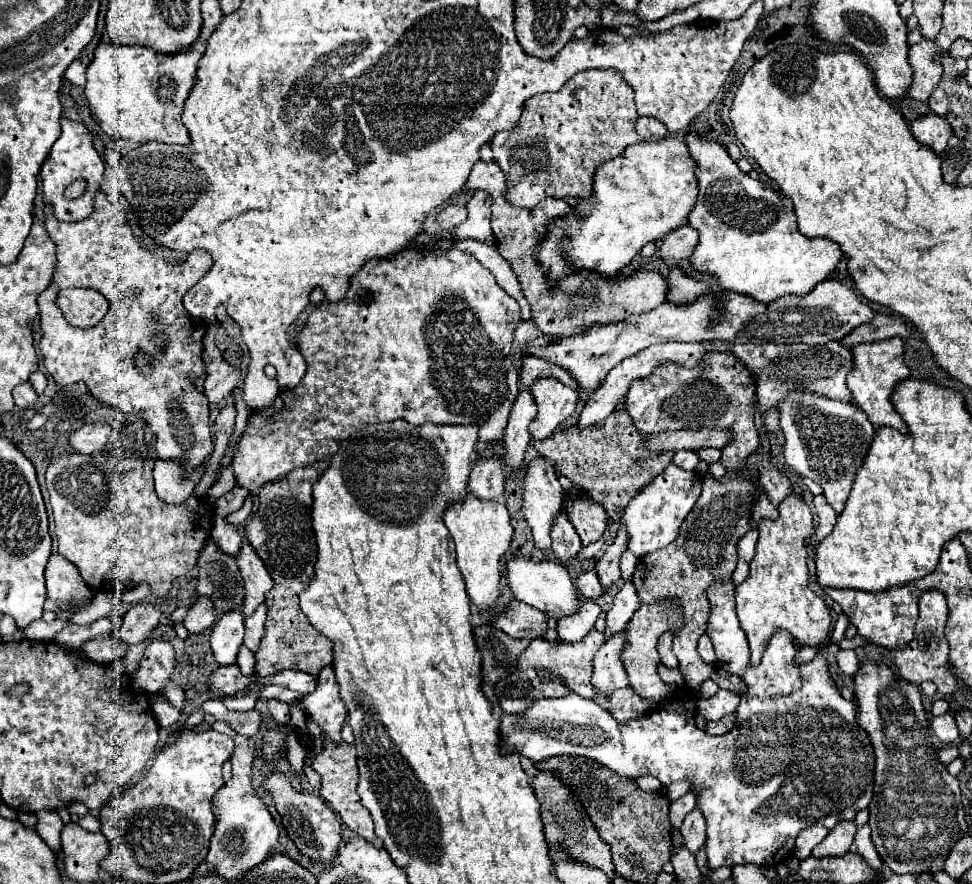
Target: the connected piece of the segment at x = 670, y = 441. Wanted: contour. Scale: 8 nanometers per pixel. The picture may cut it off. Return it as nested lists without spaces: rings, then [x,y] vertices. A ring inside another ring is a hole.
[[[703,429],[703,431],[665,431],[645,437],[645,449],[651,453],[663,451],[701,451],[707,447],[721,449],[727,443],[727,431]]]

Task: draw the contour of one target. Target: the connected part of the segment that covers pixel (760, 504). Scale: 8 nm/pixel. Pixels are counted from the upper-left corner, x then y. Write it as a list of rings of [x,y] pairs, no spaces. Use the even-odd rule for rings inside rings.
[[[761,493],[759,495],[759,501],[755,503],[755,509],[751,513],[751,527],[757,529],[759,521],[763,521],[763,519],[777,519],[777,517],[779,517],[779,511],[767,501],[765,493]]]

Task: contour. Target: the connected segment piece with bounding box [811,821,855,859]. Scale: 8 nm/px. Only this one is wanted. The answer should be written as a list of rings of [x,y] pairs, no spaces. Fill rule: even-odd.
[[[843,821],[835,829],[831,829],[829,835],[817,847],[813,847],[811,855],[813,857],[819,857],[819,859],[821,857],[837,857],[837,855],[843,855],[853,845],[853,835],[855,835],[853,821]]]

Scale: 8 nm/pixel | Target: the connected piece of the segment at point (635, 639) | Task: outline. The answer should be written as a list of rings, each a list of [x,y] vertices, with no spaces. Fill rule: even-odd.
[[[663,599],[659,603],[651,603],[651,605],[641,605],[639,611],[631,617],[631,621],[627,623],[625,631],[627,631],[627,649],[623,651],[623,663],[627,665],[627,673],[629,673],[629,681],[631,687],[635,689],[635,693],[639,693],[641,697],[653,699],[653,701],[665,701],[667,697],[671,697],[675,690],[672,686],[664,683],[658,674],[658,666],[661,661],[658,658],[658,652],[655,652],[655,645],[661,633],[669,631],[675,633],[683,627],[683,611],[681,611],[681,603],[675,599]]]

